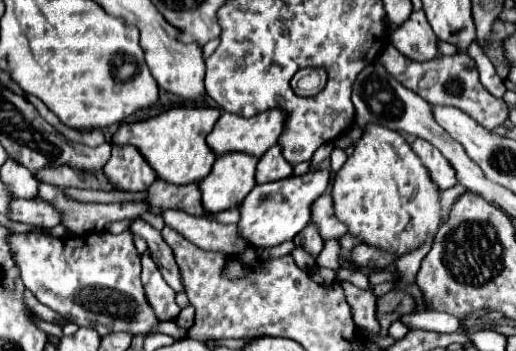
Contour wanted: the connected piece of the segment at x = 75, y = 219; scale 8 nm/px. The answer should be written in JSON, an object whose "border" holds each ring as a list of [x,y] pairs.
{"border":[[[41,184],[39,196],[49,198],[49,202],[57,202],[57,206],[61,206],[61,212],[65,214],[63,226],[67,226],[75,234],[101,232],[105,228],[105,224],[109,224],[109,222],[139,216],[139,208],[135,208],[133,202],[81,204],[81,202],[75,202],[75,200],[63,196],[51,184]]]}

